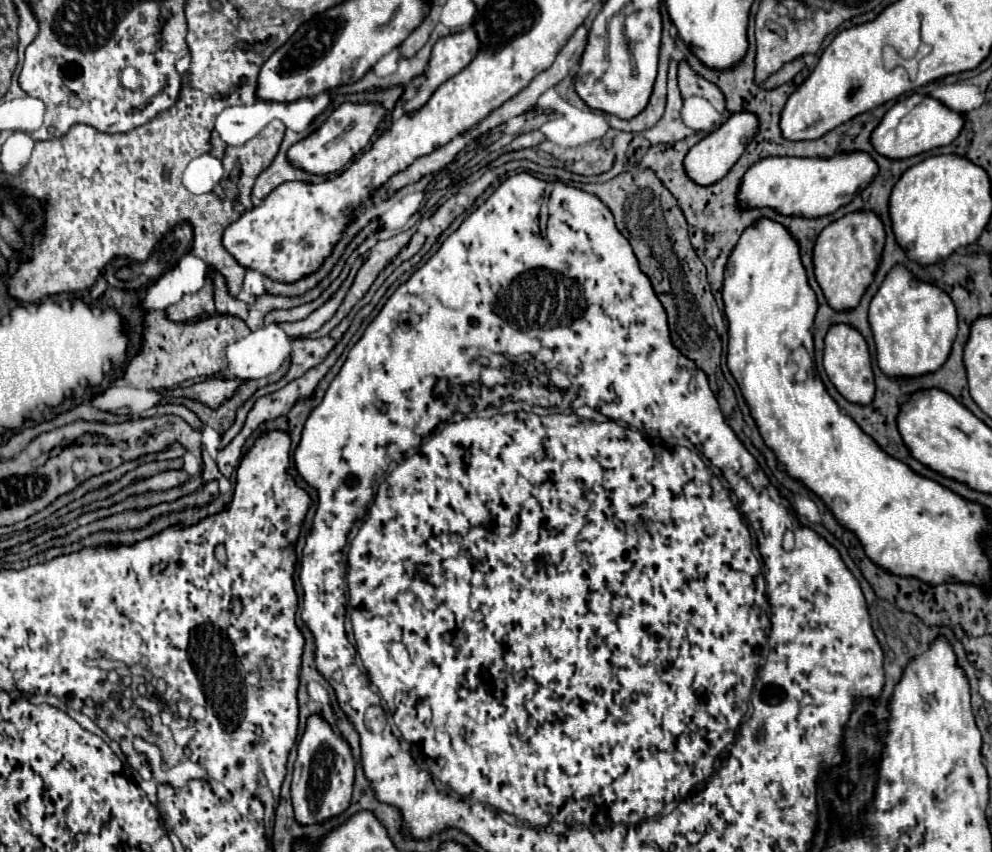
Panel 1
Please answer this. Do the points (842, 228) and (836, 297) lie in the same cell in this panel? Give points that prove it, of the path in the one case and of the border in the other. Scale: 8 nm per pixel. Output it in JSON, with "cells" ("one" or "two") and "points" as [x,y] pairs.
{"cells":"one","points":[[854,263]]}

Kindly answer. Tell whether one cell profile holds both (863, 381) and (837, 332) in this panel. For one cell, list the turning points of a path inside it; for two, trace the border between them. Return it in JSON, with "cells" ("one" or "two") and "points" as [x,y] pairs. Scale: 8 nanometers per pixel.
{"cells":"one","points":[[844,356]]}

